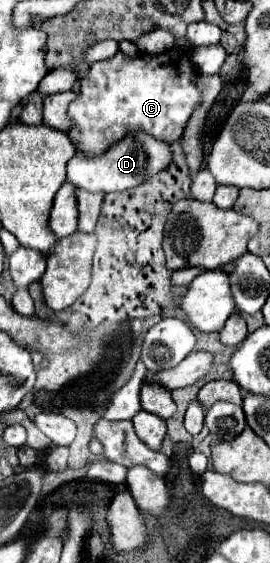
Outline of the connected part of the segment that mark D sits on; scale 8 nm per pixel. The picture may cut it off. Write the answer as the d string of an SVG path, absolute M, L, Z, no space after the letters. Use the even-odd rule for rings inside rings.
M135 132L119 140L115 146L111 146L103 156L83 156L75 154L67 162L67 178L83 190L89 192L121 192L127 188L133 188L147 180L149 176L165 170L171 162L171 148L165 142L155 140L153 136L145 132Z

